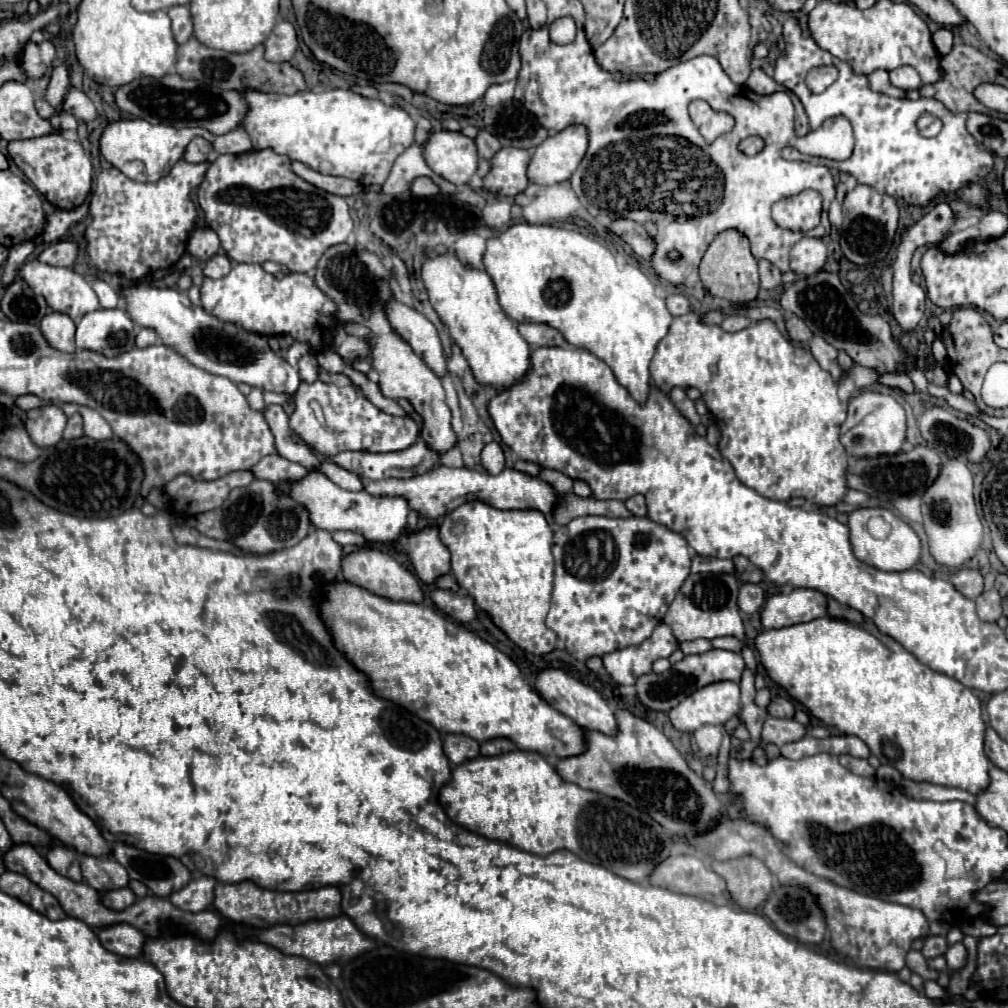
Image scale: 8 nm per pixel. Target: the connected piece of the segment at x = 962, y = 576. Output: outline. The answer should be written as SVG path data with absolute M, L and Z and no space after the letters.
M962 568L958 572L952 574L950 582L956 586L956 590L960 590L966 598L978 598L982 594L984 588L984 580L980 570L970 570L970 568Z

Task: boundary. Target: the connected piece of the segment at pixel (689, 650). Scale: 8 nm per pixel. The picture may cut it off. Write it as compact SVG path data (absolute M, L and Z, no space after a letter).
M692 640L692 642L682 642L680 650L684 654L702 654L708 650L708 646L710 646L708 640Z

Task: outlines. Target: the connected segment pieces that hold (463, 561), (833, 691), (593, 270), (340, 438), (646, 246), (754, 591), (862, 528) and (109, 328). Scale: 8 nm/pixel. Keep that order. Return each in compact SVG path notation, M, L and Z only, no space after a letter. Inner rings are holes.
M472 500L450 512L440 524L440 538L452 554L452 574L460 588L464 588L476 602L476 606L500 626L508 638L522 650L532 654L548 654L556 648L556 632L546 626L546 614L550 608L554 558L552 558L552 530L538 510L498 510L486 502Z
M818 618L806 624L794 624L778 630L762 630L756 638L756 650L768 676L780 684L794 700L802 702L812 716L840 734L852 734L864 740L870 752L882 762L898 768L902 776L916 782L930 782L950 788L982 792L990 778L990 760L984 754L986 724L980 716L980 700L958 680L934 672L906 652L896 640L876 638L862 626L838 618Z
M528 222L512 224L500 236L488 238L482 262L484 270L494 280L502 310L512 320L544 322L548 326L556 326L556 330L560 330L572 346L584 348L606 362L612 368L616 380L632 394L632 398L644 402L650 390L648 364L660 338L668 334L672 314L668 312L664 300L656 296L654 284L640 268L618 264L606 246L588 238L586 234L556 226L536 226Z
M302 382L296 390L294 398L294 412L290 414L290 428L296 432L310 448L314 448L320 456L332 456L344 450L366 450L366 452L396 452L412 446L420 434L420 428L414 420L410 418L396 418L380 408L376 408L370 400L366 400L362 394L358 394L354 384L348 386L336 386L336 384L326 384L326 382L312 382L306 384Z
M620 218L620 220L612 222L610 230L612 230L614 234L618 234L624 242L628 242L628 244L632 246L632 250L634 250L640 258L644 258L644 260L648 260L648 262L652 260L652 256L654 256L654 252L656 252L656 244L654 244L654 240L652 240L650 236L648 236L648 242L646 242L646 230L644 230L642 224L632 222L632 220L626 220L626 218Z
M742 584L740 596L738 596L738 608L744 614L758 612L764 604L764 590L760 584Z
M858 508L850 512L848 528L850 528L850 544L856 558L862 562L868 562L868 566L876 566L878 570L910 570L916 566L920 558L920 538L902 518L892 514L888 508ZM874 516L880 516L890 526L890 534L886 538L874 538L868 532L866 524Z
M100 308L80 320L76 330L76 346L112 358L132 350L134 336L134 322L122 308Z

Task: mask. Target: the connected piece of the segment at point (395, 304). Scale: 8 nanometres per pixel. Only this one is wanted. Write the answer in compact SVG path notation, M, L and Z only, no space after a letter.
M392 298L392 306L388 306L388 320L392 322L392 328L412 346L412 350L438 378L448 374L446 354L442 350L438 332L424 314Z

